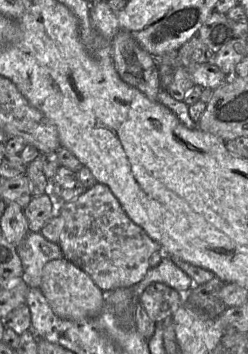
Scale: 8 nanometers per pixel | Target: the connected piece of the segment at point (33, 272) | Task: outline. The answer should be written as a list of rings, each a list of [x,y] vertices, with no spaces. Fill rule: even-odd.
[[[29,231],[16,247],[23,266],[21,278],[30,288],[40,287],[47,262],[64,258],[59,244],[48,241],[41,232]]]

